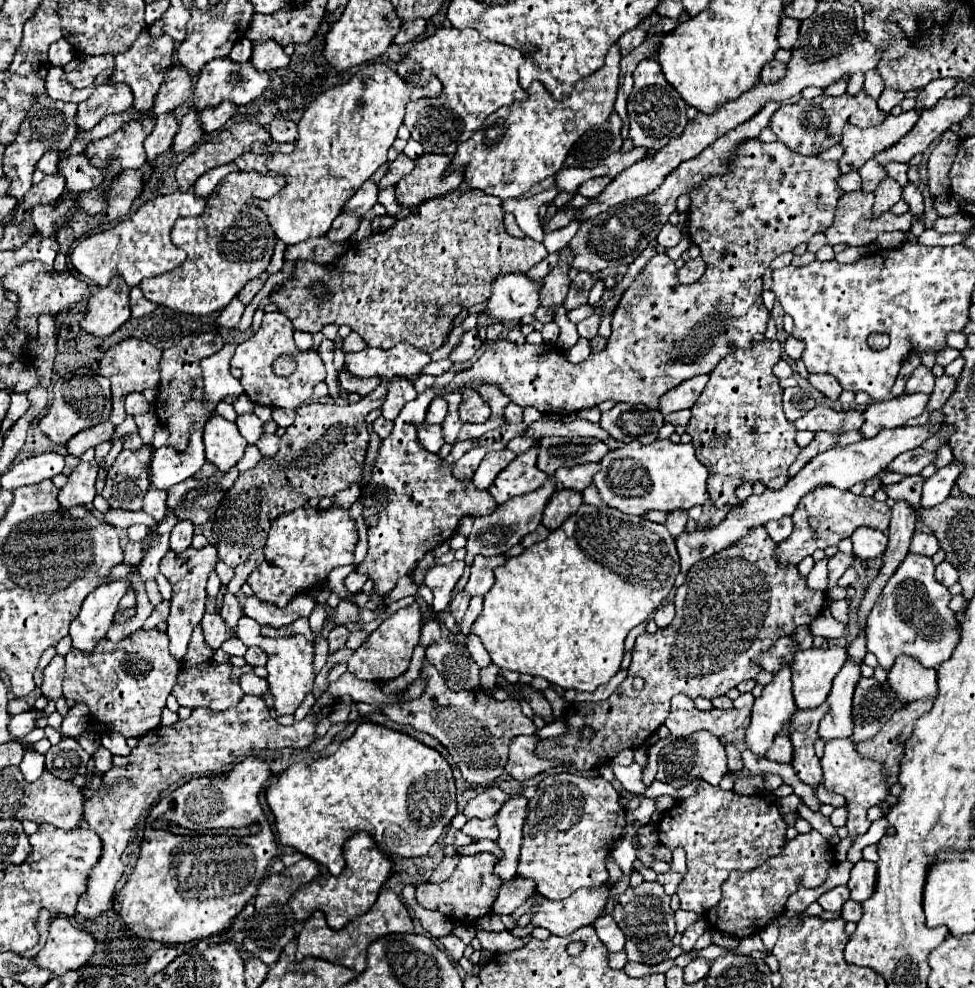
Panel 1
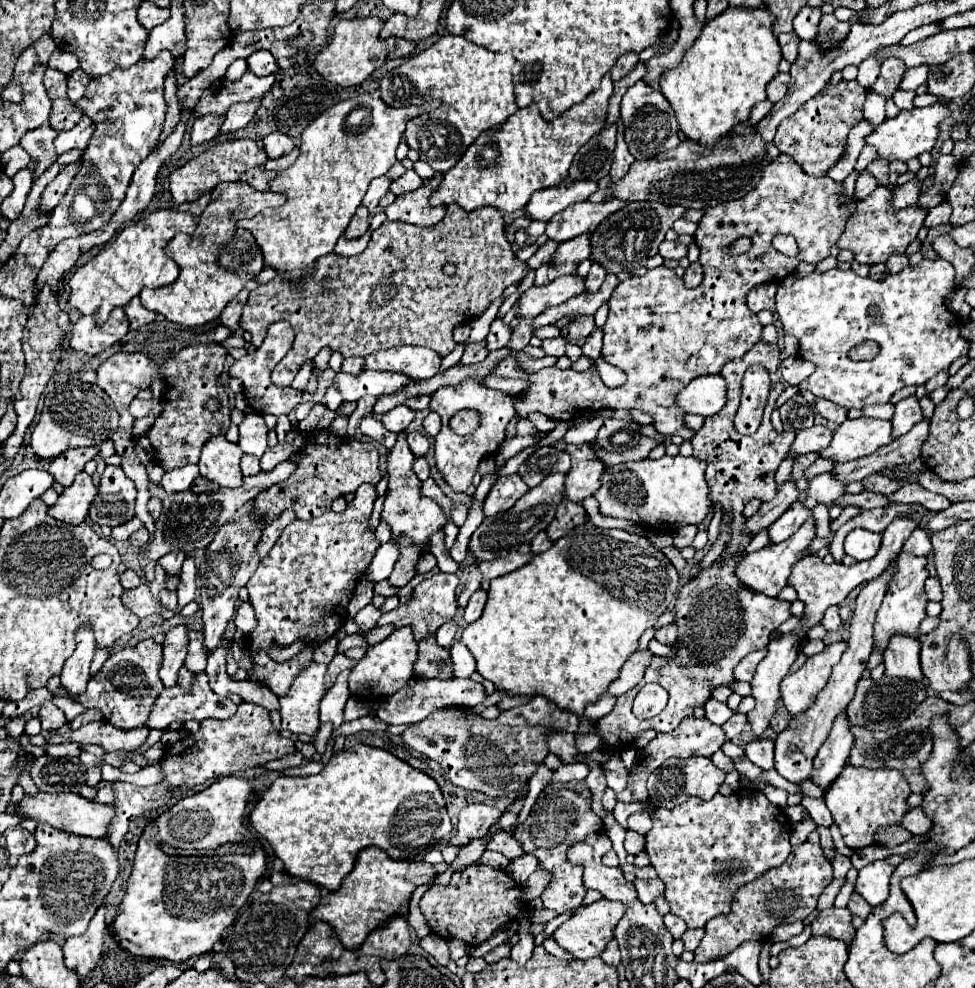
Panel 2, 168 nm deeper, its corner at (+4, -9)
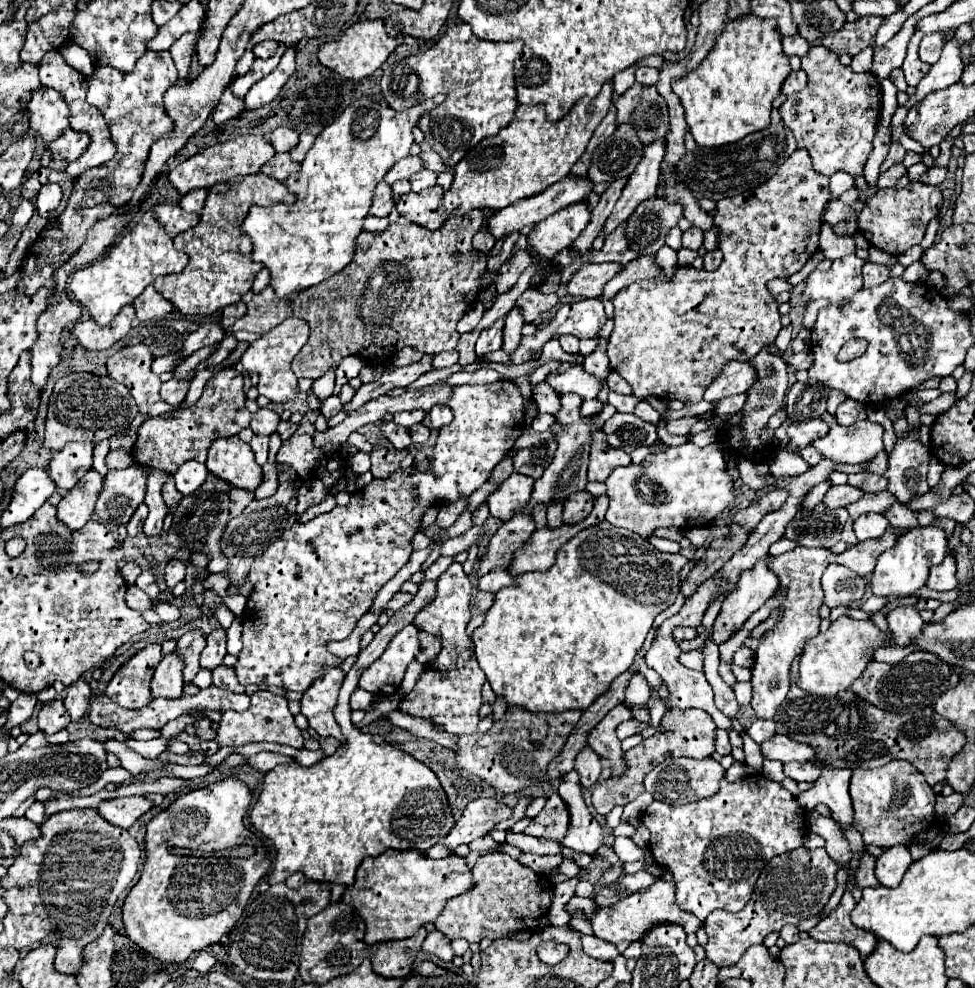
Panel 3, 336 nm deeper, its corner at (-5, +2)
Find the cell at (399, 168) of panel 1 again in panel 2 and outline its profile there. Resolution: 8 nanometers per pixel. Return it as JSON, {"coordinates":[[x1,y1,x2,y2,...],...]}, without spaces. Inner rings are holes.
{"coordinates":[[407,170,401,178,393,180,391,192,393,192,395,196,403,196,403,194,407,194,407,192,417,190,421,184,423,184,423,180,419,178,419,174,417,174,415,170]]}

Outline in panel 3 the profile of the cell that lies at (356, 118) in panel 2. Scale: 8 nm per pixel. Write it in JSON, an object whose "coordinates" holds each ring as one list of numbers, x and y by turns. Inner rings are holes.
{"coordinates":[[370,97,356,99,354,105,348,105,330,125,322,129,312,149,306,153,300,171,292,173,284,181,284,185,288,185,288,191,296,195,296,201,292,205,274,203,266,207,260,205,250,207,250,213,242,223,242,231,252,237,254,243,252,259,264,263,264,267,270,269,272,273,270,287,274,287,278,297,318,285,330,279,332,275,336,275,338,271,342,271,352,261,354,241,362,231,364,217,368,215,372,203,372,191,384,179,386,171,396,161,408,155,410,145,414,143,413,127,407,110,398,113,388,105,378,103]]}

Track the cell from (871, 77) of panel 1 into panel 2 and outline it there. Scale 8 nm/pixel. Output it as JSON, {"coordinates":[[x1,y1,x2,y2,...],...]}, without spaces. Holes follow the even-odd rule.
{"coordinates":[[869,90,867,92,867,100,865,100,865,114,863,114,863,118,873,128,877,128,885,120,885,98,875,94,873,90]]}

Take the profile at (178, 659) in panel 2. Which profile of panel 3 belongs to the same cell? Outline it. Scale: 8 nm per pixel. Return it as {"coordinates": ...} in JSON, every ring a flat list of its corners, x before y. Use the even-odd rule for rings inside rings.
{"coordinates":[[168,653,164,655,164,659,160,661,160,665,156,667,154,679,150,683,152,689,152,697,180,697,182,695,182,657,178,657,178,653]]}

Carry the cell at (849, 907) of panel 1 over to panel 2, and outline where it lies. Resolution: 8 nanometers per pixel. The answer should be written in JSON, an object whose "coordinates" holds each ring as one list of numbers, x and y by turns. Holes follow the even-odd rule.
{"coordinates":[[853,890,853,894,851,894,851,900,849,900,849,906,847,906,849,910,851,910,851,914,855,914,855,916,861,916,861,918,867,918,869,914,871,914,871,906]]}

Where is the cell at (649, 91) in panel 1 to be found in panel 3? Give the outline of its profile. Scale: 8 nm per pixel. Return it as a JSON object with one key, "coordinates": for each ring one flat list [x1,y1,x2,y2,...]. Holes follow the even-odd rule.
{"coordinates":[[634,83,616,99,616,111,618,123,632,125,644,145,666,141,670,131,668,105,654,85]]}

